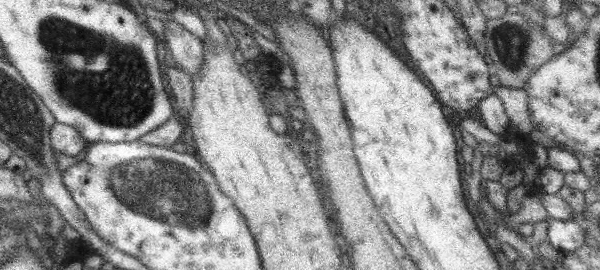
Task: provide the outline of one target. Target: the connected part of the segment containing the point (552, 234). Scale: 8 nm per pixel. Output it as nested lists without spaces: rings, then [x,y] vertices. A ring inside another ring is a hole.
[[[547,217],[546,242],[563,253],[584,245],[584,225],[580,219],[556,220]]]

